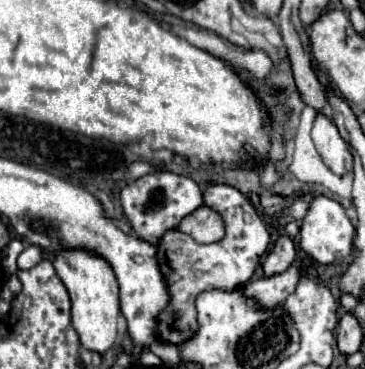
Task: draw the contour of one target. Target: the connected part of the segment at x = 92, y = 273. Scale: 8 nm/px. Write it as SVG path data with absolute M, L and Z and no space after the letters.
M60 251L54 259L54 269L62 283L66 285L72 301L72 327L80 337L82 349L106 353L116 343L116 323L120 313L120 297L118 297L118 283L110 265L102 257L96 257L88 251Z

